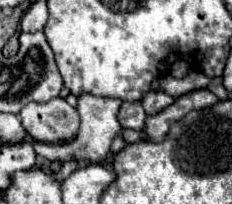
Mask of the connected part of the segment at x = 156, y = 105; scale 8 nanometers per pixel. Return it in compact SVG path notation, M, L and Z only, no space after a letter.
M150 91L144 99L142 99L142 107L148 115L156 115L158 111L162 111L164 107L172 105L174 103L174 97L170 97L168 93L162 93L162 91Z

